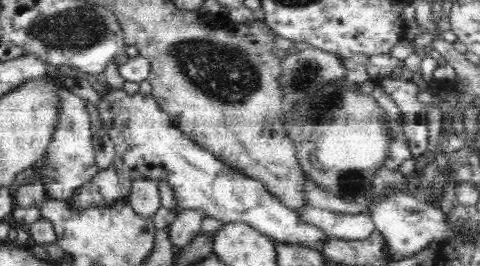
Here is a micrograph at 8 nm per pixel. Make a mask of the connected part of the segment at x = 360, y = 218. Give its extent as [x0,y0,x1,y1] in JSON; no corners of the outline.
[296,205,376,240]

